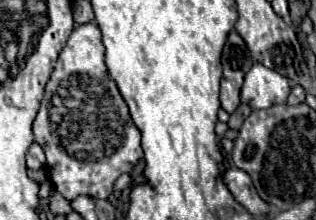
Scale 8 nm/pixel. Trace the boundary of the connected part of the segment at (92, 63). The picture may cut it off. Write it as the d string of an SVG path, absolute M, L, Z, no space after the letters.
M96 22L76 24L60 52L34 120L34 138L44 148L52 184L66 200L74 200L80 194L106 200L114 180L130 172L142 158L140 130L132 122L114 80L108 76Z

